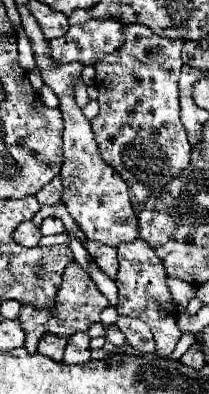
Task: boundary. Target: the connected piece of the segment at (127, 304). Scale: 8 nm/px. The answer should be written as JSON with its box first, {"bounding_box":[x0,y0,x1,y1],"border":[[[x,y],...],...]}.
{"bounding_box":[116,238,182,356],"border":[[[138,238],[134,242],[118,246],[118,262],[120,262],[120,270],[118,270],[118,278],[116,278],[118,298],[120,298],[118,314],[146,322],[154,334],[156,352],[160,356],[170,356],[182,332],[176,326],[178,310],[172,300],[170,288],[166,284],[168,276],[166,276],[162,260],[156,256],[152,246],[148,246],[144,240]]]}

